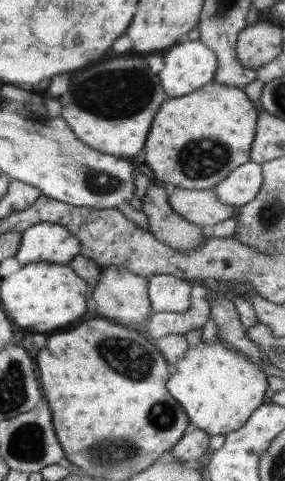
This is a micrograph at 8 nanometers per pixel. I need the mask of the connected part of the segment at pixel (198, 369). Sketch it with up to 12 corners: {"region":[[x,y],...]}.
{"region":[[227,342],[190,346],[166,388],[208,435],[242,427],[268,377]]}

